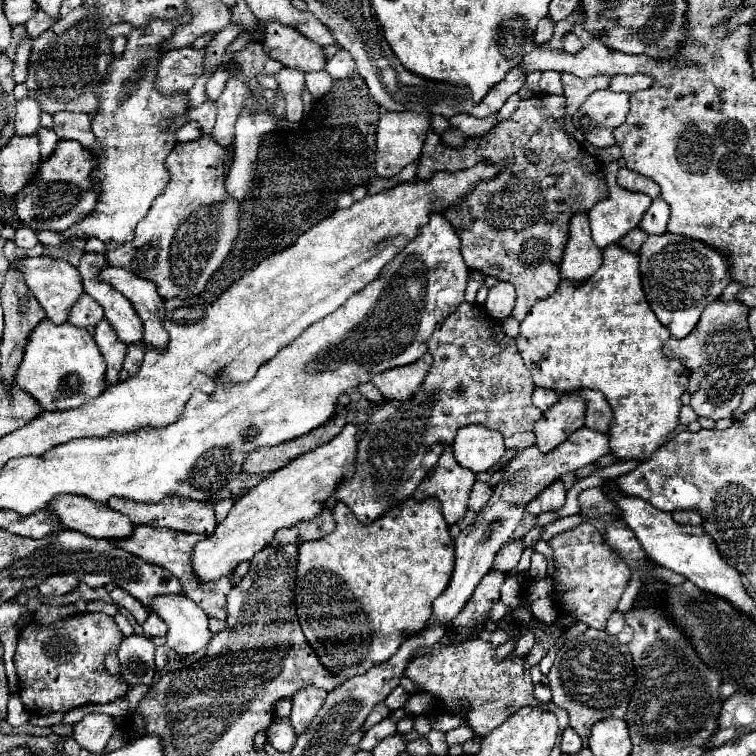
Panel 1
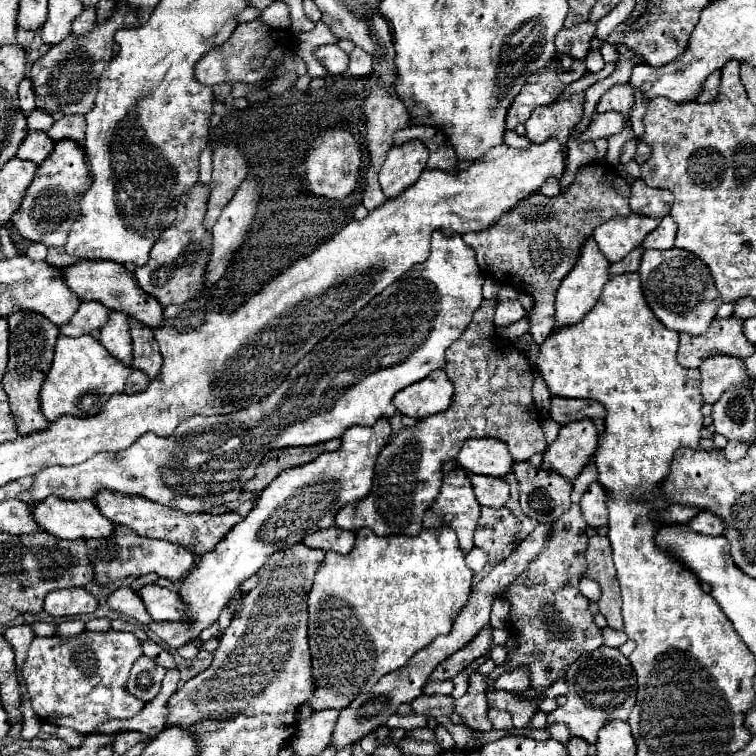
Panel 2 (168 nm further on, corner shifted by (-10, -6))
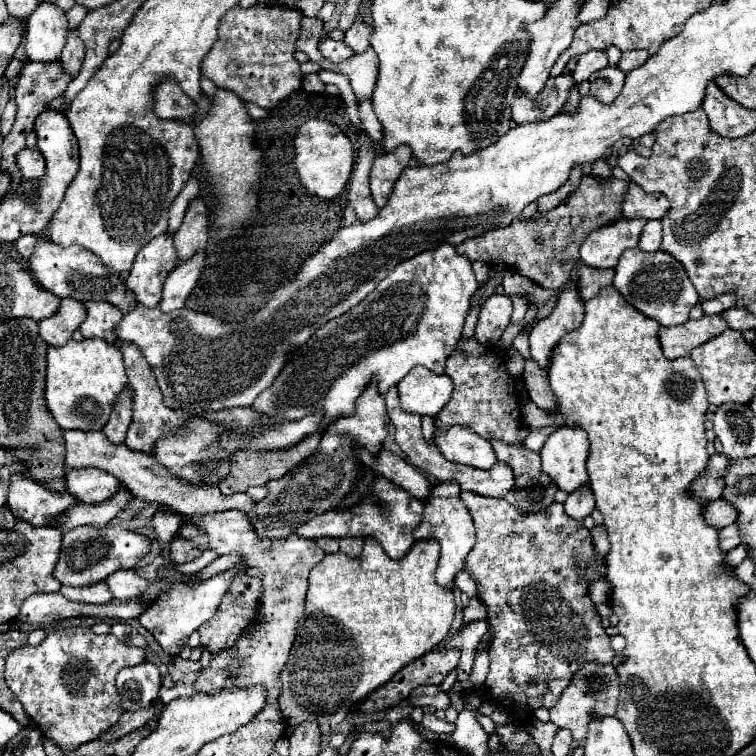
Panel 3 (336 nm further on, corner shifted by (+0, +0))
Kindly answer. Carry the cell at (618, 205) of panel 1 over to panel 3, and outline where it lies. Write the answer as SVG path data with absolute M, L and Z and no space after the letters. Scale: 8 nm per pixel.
M620 218L588 234L580 246L580 260L592 268L614 268L626 248L636 248L644 218Z

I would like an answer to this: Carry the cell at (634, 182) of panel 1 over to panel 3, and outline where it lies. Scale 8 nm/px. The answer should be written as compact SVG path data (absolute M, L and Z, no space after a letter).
M630 182L624 202L622 202L622 214L624 218L646 218L656 220L662 218L668 212L670 204L664 198L664 194L648 194L638 184Z

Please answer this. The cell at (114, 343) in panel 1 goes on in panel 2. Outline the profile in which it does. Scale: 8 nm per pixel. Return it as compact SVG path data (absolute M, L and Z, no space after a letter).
M110 312L106 326L100 330L100 344L122 364L132 362L132 338L128 316L122 312Z

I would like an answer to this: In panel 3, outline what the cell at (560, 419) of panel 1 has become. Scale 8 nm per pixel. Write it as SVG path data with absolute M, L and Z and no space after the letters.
M578 426L556 428L540 450L542 470L564 492L572 492L588 484L586 472L588 436Z

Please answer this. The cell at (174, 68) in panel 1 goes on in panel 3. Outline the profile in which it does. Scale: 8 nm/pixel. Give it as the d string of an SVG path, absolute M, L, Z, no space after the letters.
M234 6L222 18L218 40L204 56L200 72L218 88L236 92L244 102L254 102L262 108L274 108L282 98L292 94L302 84L300 64L294 60L294 42L300 34L302 12L286 6Z

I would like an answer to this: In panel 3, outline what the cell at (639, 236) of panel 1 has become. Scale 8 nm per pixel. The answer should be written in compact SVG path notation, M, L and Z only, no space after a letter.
M580 266L578 268L578 286L580 286L580 296L582 300L592 298L592 294L598 294L600 288L612 284L614 280L614 270L598 270L590 266Z

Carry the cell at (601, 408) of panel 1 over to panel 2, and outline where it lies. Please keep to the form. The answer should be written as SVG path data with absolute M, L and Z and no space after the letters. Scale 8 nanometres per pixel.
M552 396L550 416L552 420L564 426L568 422L582 418L604 418L604 406L592 400L572 400L572 398Z

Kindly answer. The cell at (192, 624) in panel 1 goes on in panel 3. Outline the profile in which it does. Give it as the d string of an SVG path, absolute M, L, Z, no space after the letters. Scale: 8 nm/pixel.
M120 570L120 572L112 574L106 582L108 582L114 598L124 598L124 600L140 598L140 594L144 594L150 586L150 582L142 576L138 576L134 570Z

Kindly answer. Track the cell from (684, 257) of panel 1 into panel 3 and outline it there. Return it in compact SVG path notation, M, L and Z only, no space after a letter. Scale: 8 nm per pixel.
M638 248L624 250L618 260L614 286L620 294L642 314L658 320L662 326L676 326L690 320L690 310L700 302L684 266L664 250L658 252L642 252Z

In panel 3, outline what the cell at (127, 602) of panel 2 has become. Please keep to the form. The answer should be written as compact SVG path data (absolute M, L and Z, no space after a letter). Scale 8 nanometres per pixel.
M98 582L86 588L72 588L72 586L62 586L60 592L66 598L72 598L74 602L90 602L90 604L106 604L110 600L114 600L112 592L108 590L106 582Z

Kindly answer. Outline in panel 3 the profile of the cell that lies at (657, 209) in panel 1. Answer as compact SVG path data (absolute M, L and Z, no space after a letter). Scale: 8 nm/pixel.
M648 220L644 230L642 230L638 248L646 250L646 252L656 252L656 250L660 250L660 242L662 242L662 222L660 220Z

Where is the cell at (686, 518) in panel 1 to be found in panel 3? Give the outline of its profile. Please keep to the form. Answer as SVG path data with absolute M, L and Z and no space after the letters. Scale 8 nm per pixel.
M720 498L720 500L708 502L708 504L704 506L704 520L708 522L708 526L720 530L720 528L724 528L724 526L734 524L734 520L736 520L736 510L734 510L728 502L724 502L724 500Z

